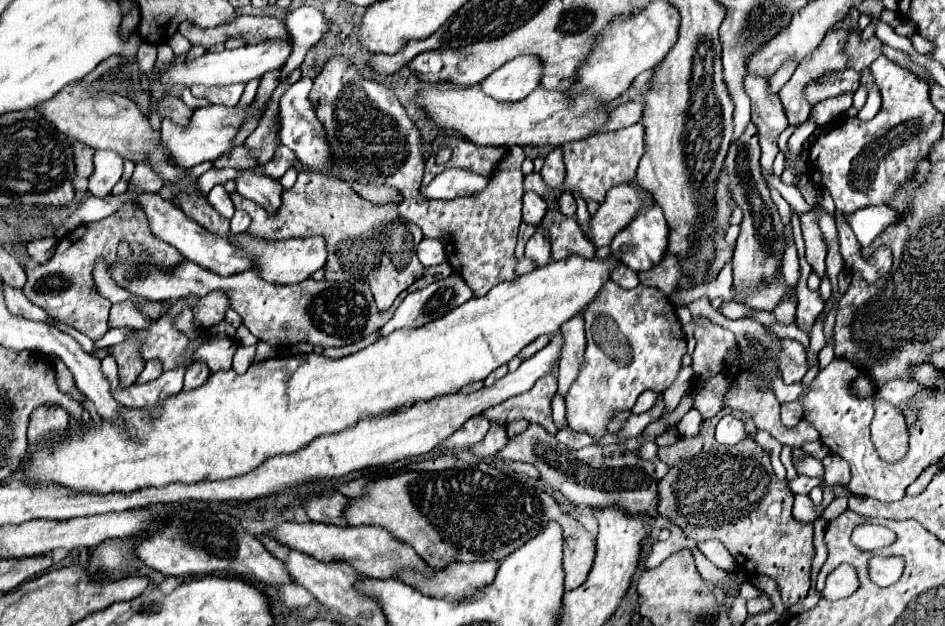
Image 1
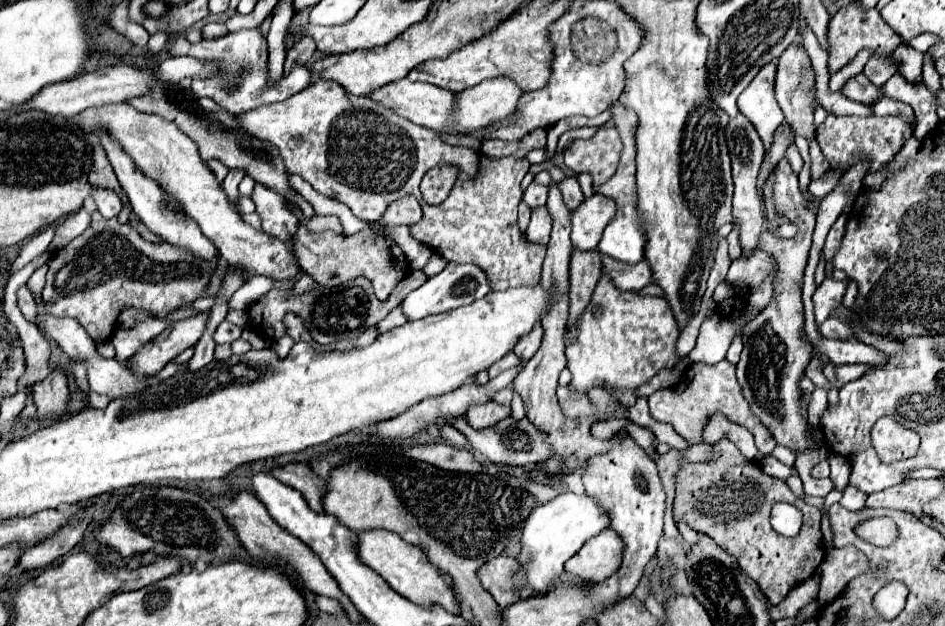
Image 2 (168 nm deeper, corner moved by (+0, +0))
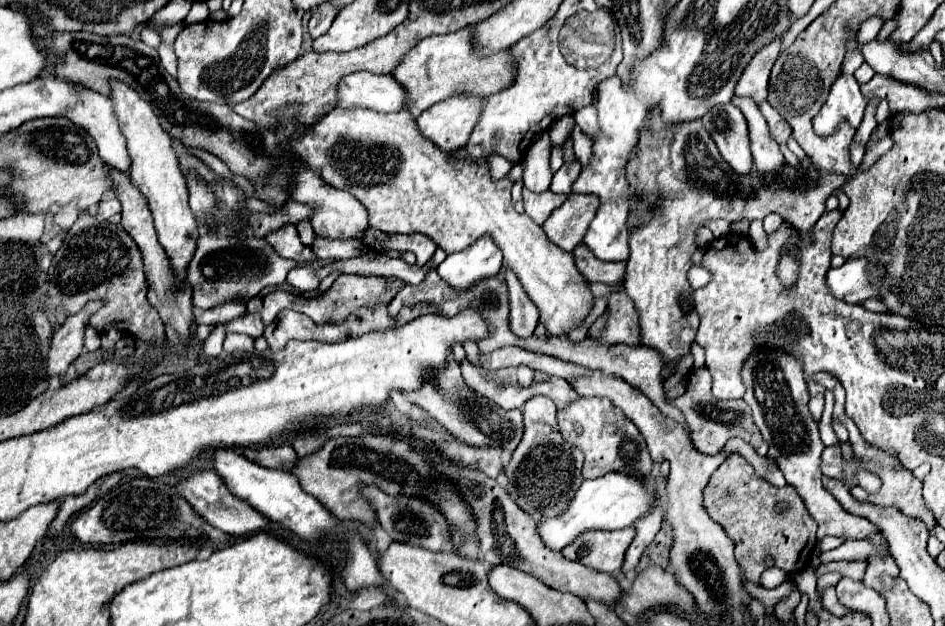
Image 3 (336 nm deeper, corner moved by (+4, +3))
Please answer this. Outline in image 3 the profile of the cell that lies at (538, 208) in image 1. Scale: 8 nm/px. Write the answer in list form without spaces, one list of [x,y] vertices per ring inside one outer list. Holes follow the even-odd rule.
[[[547,132],[537,134],[523,162],[523,184],[535,194],[549,190],[551,176],[553,176],[549,170],[549,154],[551,154],[551,142]]]

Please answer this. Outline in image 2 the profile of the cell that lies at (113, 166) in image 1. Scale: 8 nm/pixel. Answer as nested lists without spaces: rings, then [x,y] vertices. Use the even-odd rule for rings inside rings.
[[[93,189],[93,191],[91,191],[91,197],[95,199],[97,209],[99,209],[99,213],[101,213],[105,219],[117,217],[119,211],[123,209],[119,197],[117,197],[113,191],[109,191],[109,189]]]

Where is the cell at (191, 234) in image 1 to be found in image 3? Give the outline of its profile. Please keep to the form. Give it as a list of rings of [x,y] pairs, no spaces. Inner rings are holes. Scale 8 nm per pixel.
[[[89,90],[89,94],[85,94],[85,98],[81,98],[81,102],[65,116],[89,132],[89,136],[97,142],[99,156],[105,164],[115,166],[123,174],[129,174],[131,160],[127,142],[119,130],[113,102],[109,98]]]

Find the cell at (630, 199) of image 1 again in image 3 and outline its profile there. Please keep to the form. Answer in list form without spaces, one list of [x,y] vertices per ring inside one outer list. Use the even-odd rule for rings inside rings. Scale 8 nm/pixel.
[[[569,194],[567,202],[561,204],[551,218],[543,224],[545,234],[553,244],[571,252],[579,246],[587,234],[591,220],[599,208],[599,198],[593,194]]]

